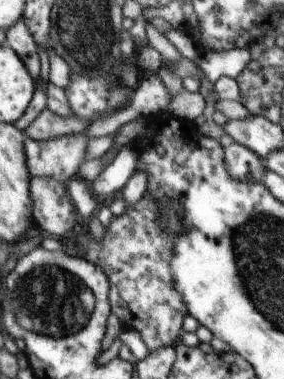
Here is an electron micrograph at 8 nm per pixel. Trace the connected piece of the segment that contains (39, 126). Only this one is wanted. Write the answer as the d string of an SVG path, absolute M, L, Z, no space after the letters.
M46 108L23 133L30 139L46 141L82 133L91 125L93 123L89 120L77 118L76 116L70 116L65 119Z

